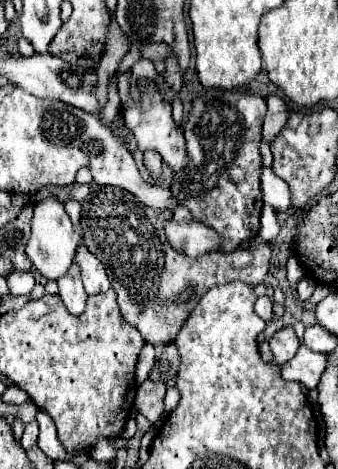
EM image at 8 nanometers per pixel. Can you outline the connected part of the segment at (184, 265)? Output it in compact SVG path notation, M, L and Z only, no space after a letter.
M98 187L90 191L90 195L82 201L80 225L84 233L84 245L106 267L112 289L118 295L122 317L140 331L146 343L152 345L164 345L174 341L182 323L188 319L188 315L208 289L228 281L246 281L250 285L264 283L264 277L270 267L270 245L260 235L252 241L252 249L236 249L232 253L210 251L206 255L192 259L188 255L174 251L164 235L164 221L168 219L168 215L170 211L156 211L152 207L146 207L144 203L138 203L138 199L132 193L118 187Z

